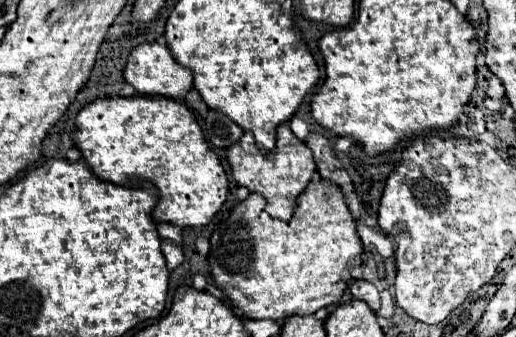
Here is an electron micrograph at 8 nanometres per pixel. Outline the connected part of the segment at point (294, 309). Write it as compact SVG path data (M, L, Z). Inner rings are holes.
M320 179L310 183L298 197L298 207L290 221L270 217L266 213L266 199L258 193L240 201L212 235L212 251L208 259L216 285L226 293L226 299L234 309L242 311L246 319L282 321L290 315L312 315L318 309L340 301L352 279L352 269L362 265L362 253L364 249L356 231L356 221L344 203L342 189L332 181Z

